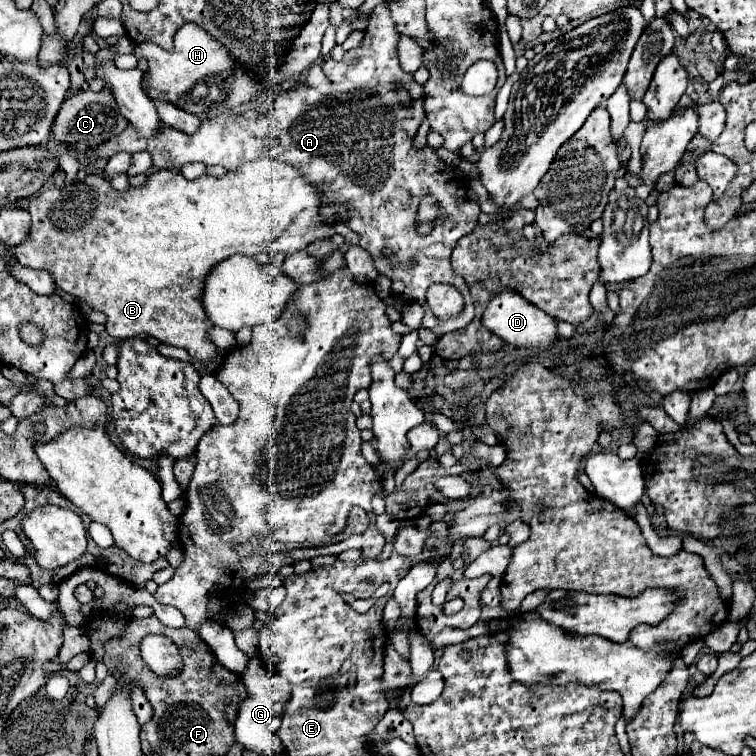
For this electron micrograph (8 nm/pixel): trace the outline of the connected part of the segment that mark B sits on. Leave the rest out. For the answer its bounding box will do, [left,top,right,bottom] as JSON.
[18,157,336,375]

